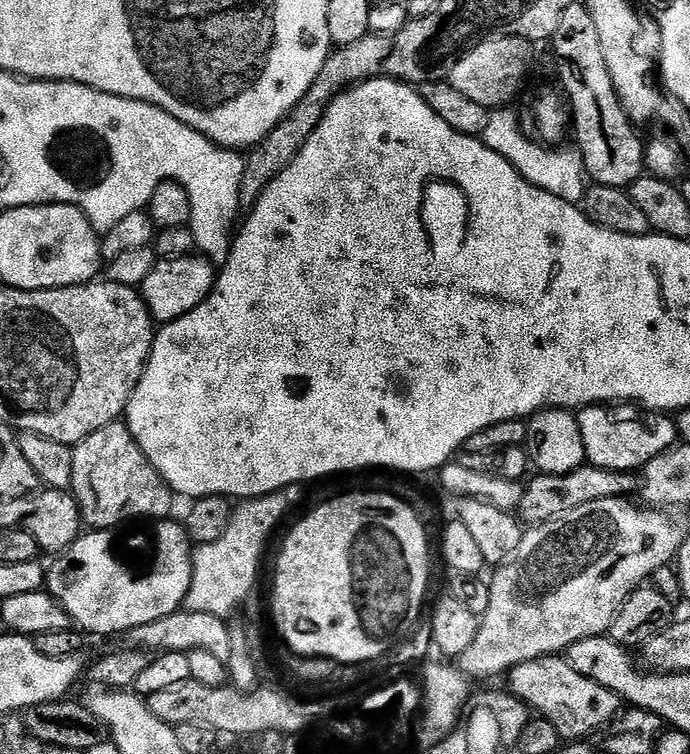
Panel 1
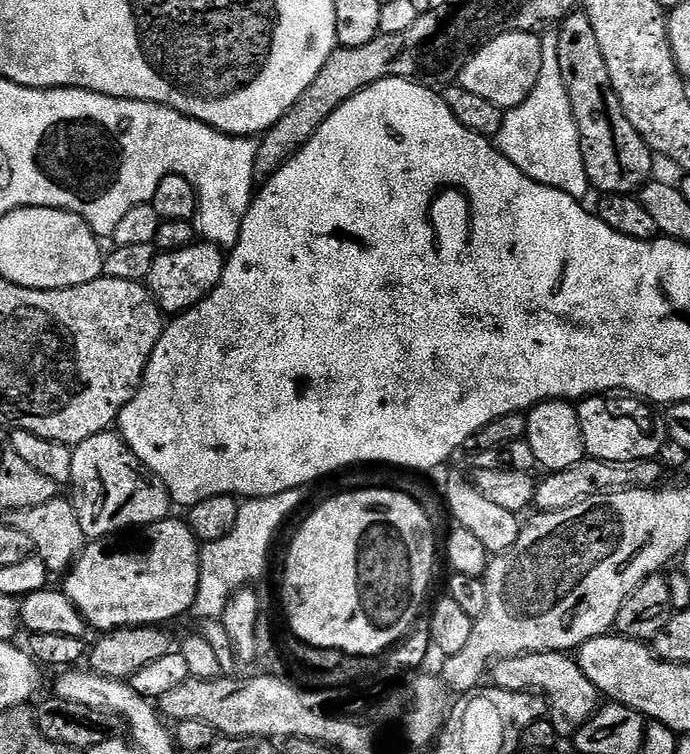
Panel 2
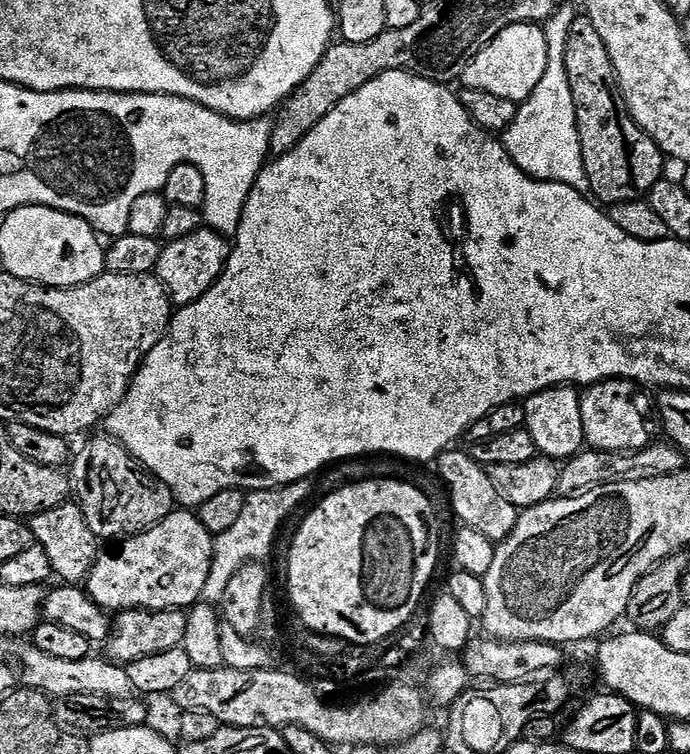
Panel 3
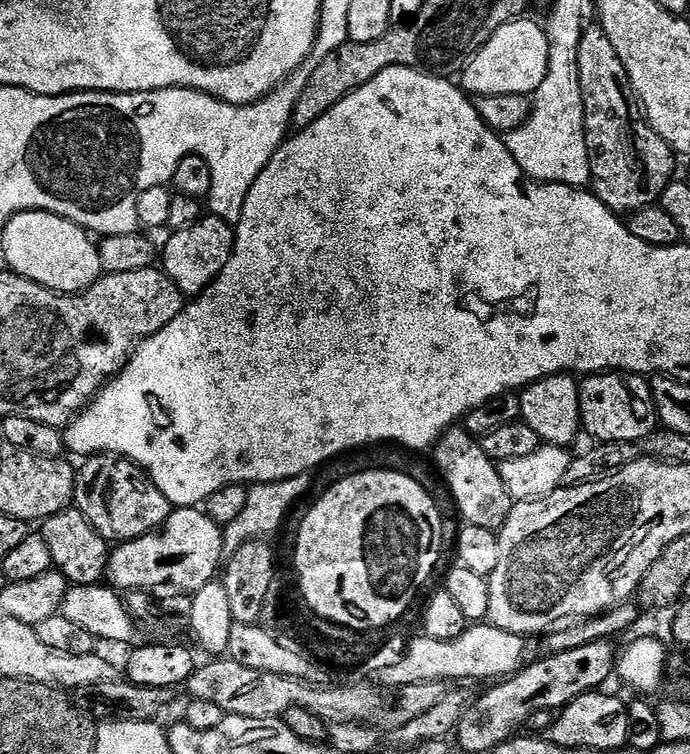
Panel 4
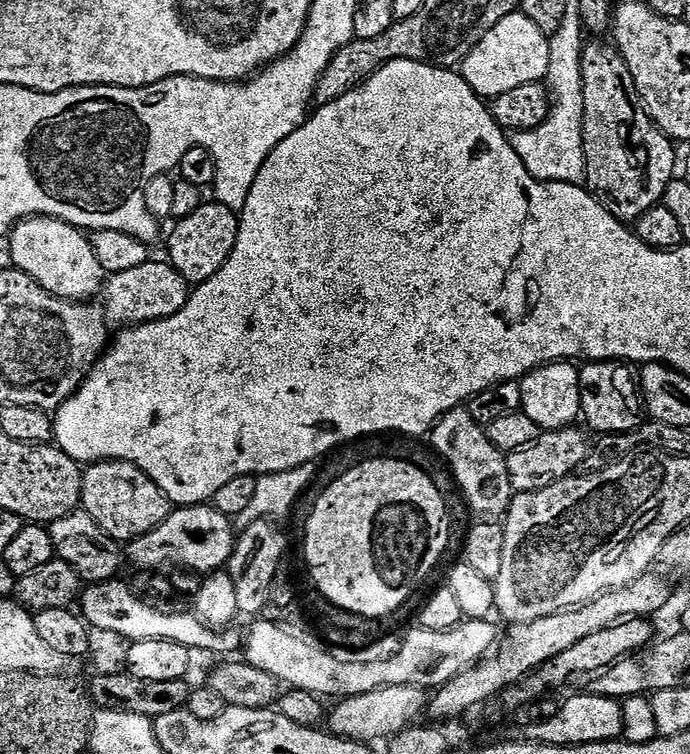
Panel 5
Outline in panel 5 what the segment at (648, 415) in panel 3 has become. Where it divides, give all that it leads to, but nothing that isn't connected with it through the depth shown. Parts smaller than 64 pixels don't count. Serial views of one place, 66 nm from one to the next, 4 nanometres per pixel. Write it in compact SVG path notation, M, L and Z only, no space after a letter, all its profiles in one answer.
M593 360L580 368L580 410L583 423L588 423L596 434L632 432L646 420L646 409L640 391L640 381L635 367L614 360Z

